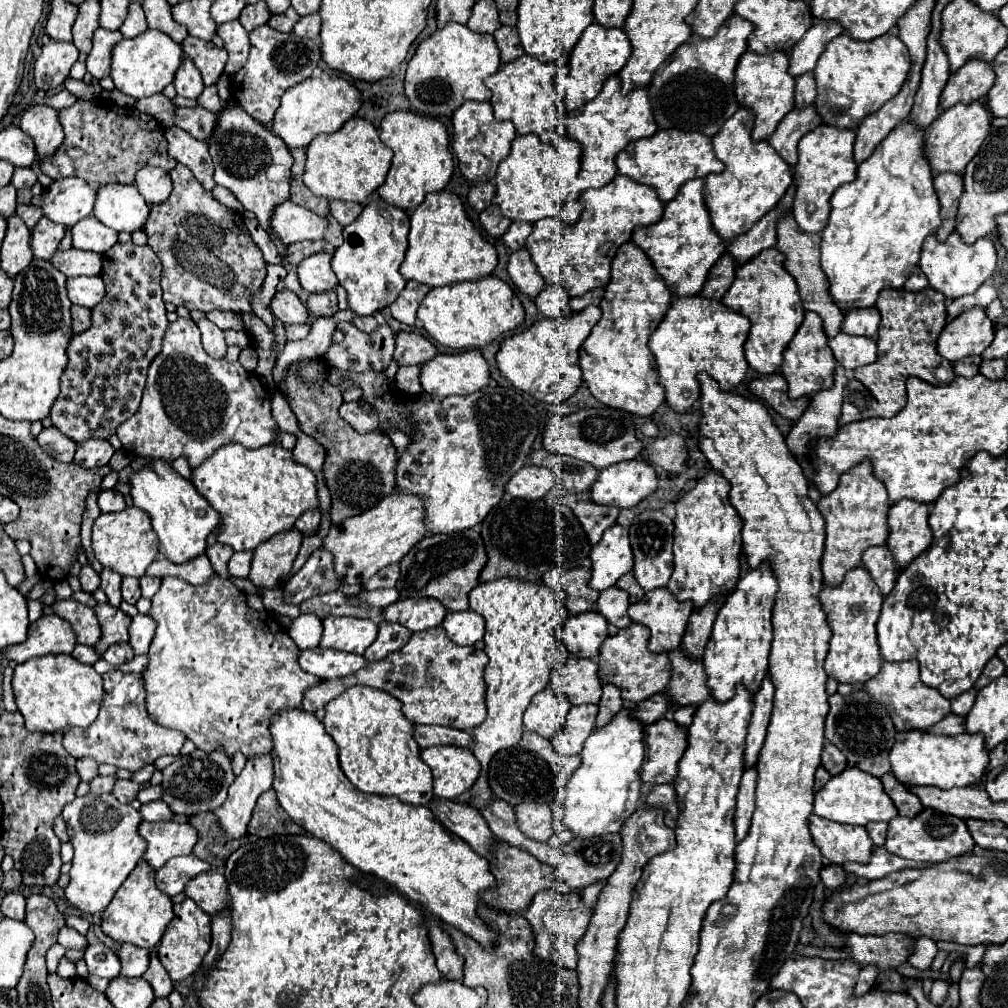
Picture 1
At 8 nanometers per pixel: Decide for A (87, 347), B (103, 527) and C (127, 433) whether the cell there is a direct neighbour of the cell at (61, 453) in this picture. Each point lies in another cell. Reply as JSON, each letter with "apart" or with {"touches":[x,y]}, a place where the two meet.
{"A":{"touches":[64,434]},"B":"apart","C":"apart"}

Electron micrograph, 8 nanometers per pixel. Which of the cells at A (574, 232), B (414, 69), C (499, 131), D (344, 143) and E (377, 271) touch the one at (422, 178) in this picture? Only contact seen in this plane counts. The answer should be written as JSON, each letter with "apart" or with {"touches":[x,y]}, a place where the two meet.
{"A":"apart","B":{"touches":[422,114]},"C":{"touches":[451,150]},"D":{"touches":[391,159]},"E":{"touches":[394,205]}}

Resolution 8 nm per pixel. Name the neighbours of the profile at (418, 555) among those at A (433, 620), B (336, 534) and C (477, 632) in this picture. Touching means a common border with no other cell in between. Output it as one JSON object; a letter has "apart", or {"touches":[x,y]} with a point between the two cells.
{"A":{"touches":[427,597]},"B":{"touches":[410,549]},"C":{"touches":[458,610]}}

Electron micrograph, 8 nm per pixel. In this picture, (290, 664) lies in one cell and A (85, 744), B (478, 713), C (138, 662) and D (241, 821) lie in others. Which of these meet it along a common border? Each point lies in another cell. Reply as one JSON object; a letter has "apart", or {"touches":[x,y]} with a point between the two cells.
{"A":{"touches":[149,713]},"B":{"touches":[306,690]},"C":{"touches":[146,664]},"D":{"touches":[258,755]}}

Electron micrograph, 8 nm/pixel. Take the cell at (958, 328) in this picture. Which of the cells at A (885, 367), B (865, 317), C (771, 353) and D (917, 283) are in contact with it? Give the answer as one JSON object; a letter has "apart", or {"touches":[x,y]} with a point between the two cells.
{"A":{"touches":[936,344]},"B":"apart","C":"apart","D":"apart"}

